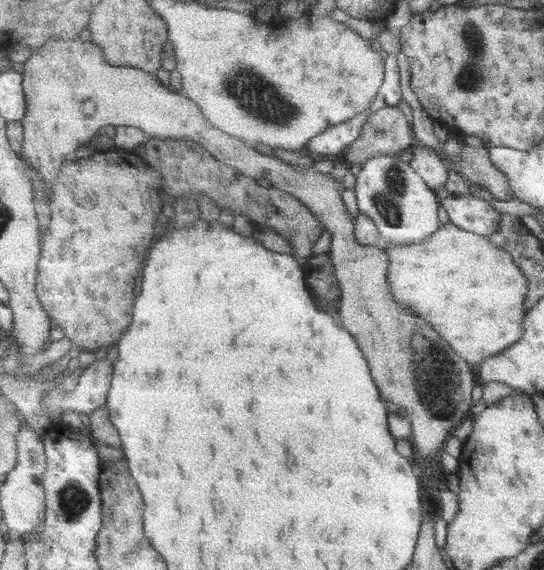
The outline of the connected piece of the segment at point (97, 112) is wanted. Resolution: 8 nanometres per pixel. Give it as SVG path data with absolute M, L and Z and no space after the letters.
M52 38L45 45L32 50L30 58L24 62L23 88L28 102L26 116L21 120L24 129L23 159L28 159L30 167L40 170L48 188L56 183L56 174L61 172L66 160L66 154L76 152L80 147L93 143L95 137L104 126L118 125L135 126L144 130L149 138L187 139L200 143L208 152L212 153L220 162L240 170L244 176L254 179L267 178L274 188L286 190L292 196L300 198L315 218L322 220L326 229L332 234L332 249L330 249L335 274L341 283L341 308L338 314L342 326L357 339L362 352L368 359L371 373L381 391L381 396L393 403L393 408L402 406L406 417L413 426L413 439L420 454L432 460L440 459L443 454L442 445L446 438L452 436L453 430L458 428L460 420L466 419L472 409L472 390L476 386L476 376L468 366L465 358L460 358L450 344L432 328L432 324L412 309L404 307L394 299L392 285L389 281L390 255L383 244L364 245L356 238L356 223L350 216L342 192L344 184L328 173L320 172L313 167L298 167L274 156L260 154L251 144L244 142L234 135L214 126L204 114L201 107L187 97L182 91L170 90L164 86L155 75L146 70L139 70L132 66L113 66L106 61L104 49L98 43L82 40L56 40Z

